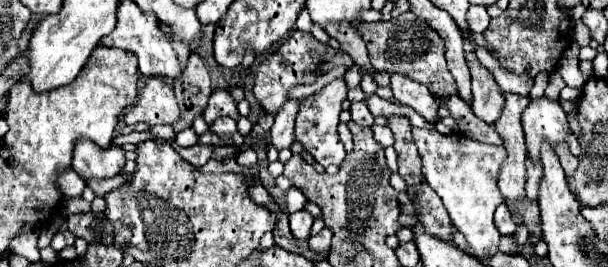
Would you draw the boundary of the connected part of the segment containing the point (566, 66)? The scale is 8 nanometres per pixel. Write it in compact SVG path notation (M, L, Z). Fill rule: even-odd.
M572 42L570 48L562 54L562 58L558 62L558 74L564 78L566 86L572 86L572 88L582 88L582 84L588 80L578 70L578 52L580 52L578 42Z

